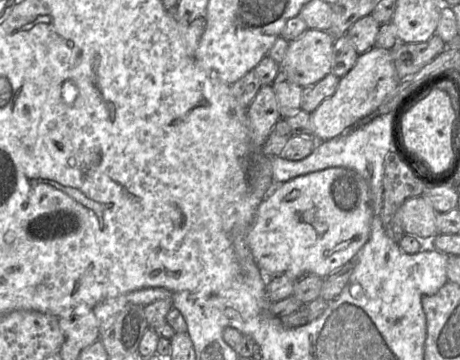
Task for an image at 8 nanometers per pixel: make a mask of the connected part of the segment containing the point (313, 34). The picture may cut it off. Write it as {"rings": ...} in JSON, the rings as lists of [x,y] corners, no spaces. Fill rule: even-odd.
{"rings":[[[307,29],[302,36],[289,42],[280,63],[280,70],[283,70],[292,82],[303,88],[314,85],[331,73],[334,42],[335,38],[329,31]]]}

